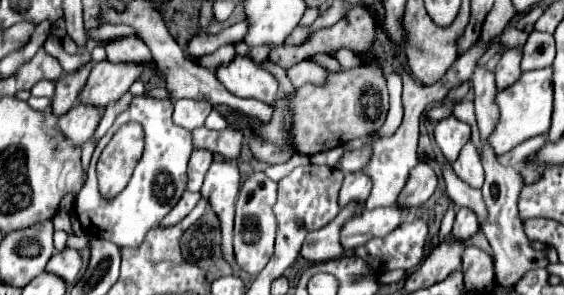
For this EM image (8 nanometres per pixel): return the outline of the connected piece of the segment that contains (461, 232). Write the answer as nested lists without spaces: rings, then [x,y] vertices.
[[[460,208],[456,212],[456,220],[454,220],[454,228],[452,228],[454,240],[464,242],[464,240],[472,238],[478,230],[480,230],[480,224],[478,224],[478,218],[474,216],[474,212],[470,212],[468,208]]]

